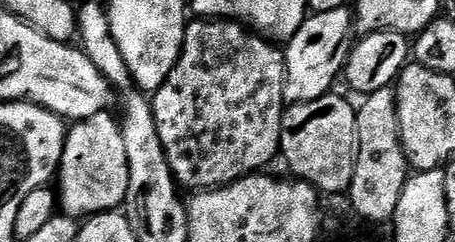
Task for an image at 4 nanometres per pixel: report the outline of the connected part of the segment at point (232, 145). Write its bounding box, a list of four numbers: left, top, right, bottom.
[152,17,288,192]

